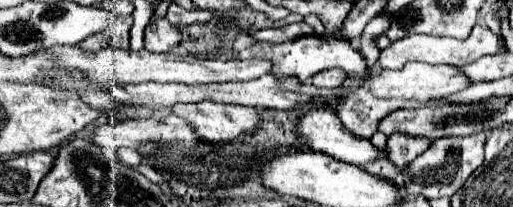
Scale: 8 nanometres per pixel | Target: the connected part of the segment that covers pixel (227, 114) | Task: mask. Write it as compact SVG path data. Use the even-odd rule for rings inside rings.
M215 101L179 103L169 109L155 111L153 119L163 121L169 113L175 113L177 117L185 117L185 121L191 121L199 137L207 141L235 139L243 131L255 129L259 123L259 111L255 107L225 105L225 103L215 103Z

